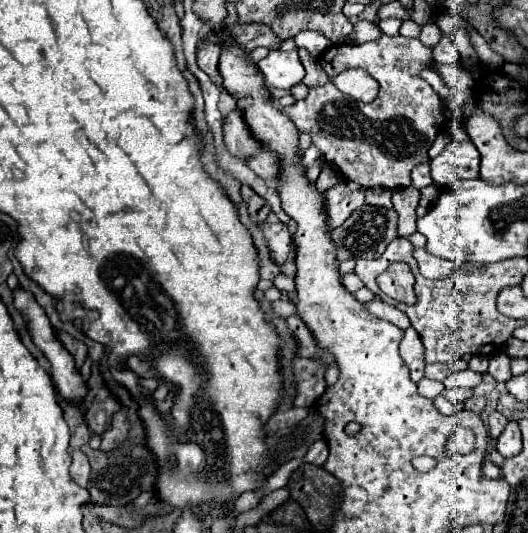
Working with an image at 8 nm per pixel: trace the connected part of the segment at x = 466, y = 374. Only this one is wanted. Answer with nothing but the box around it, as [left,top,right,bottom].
[444,369,482,389]

